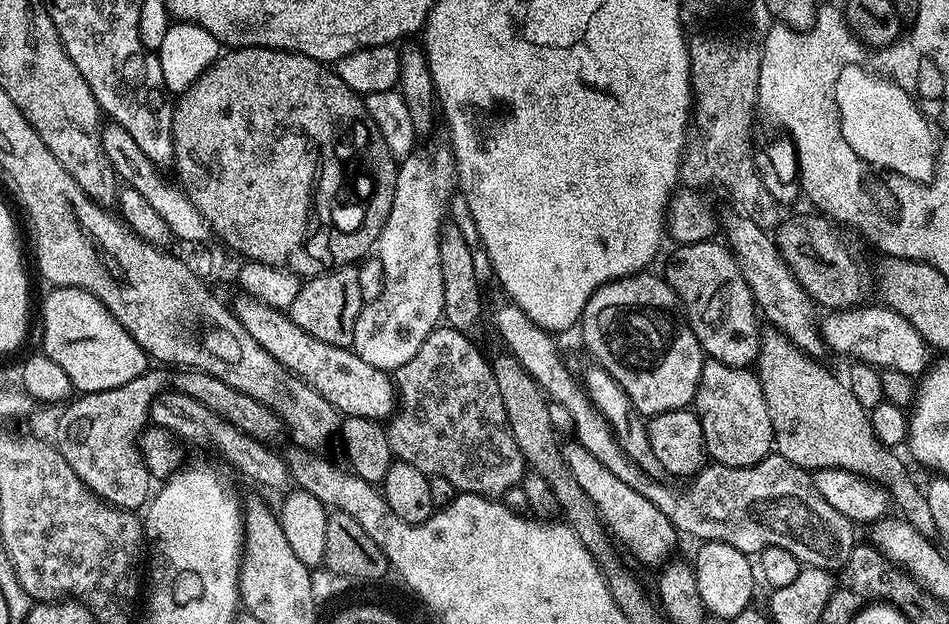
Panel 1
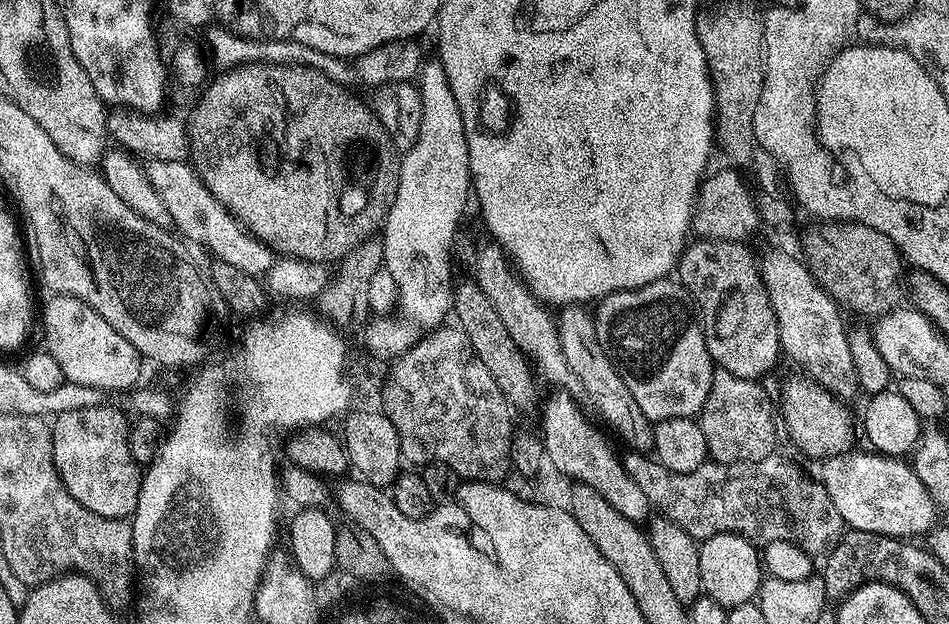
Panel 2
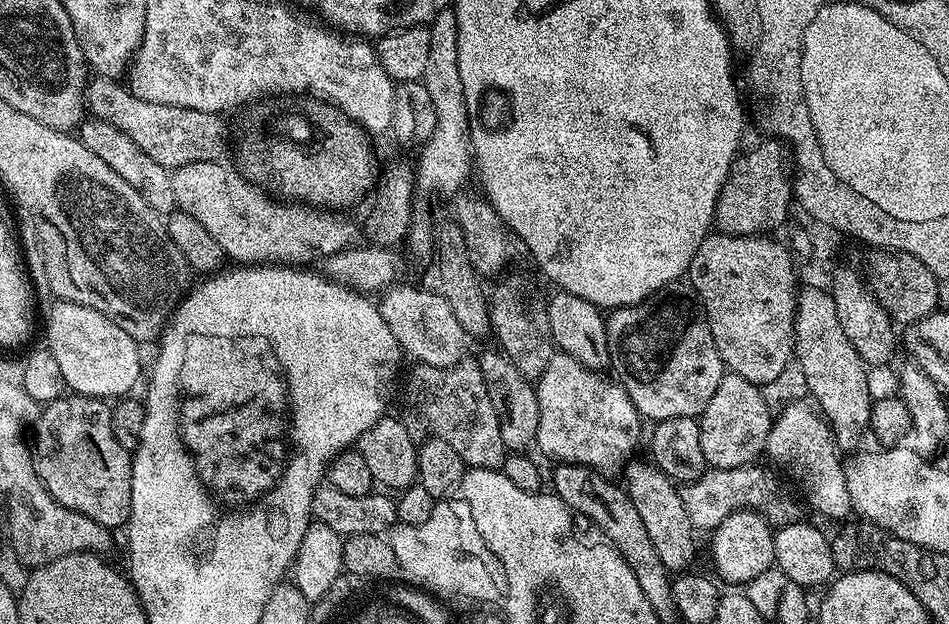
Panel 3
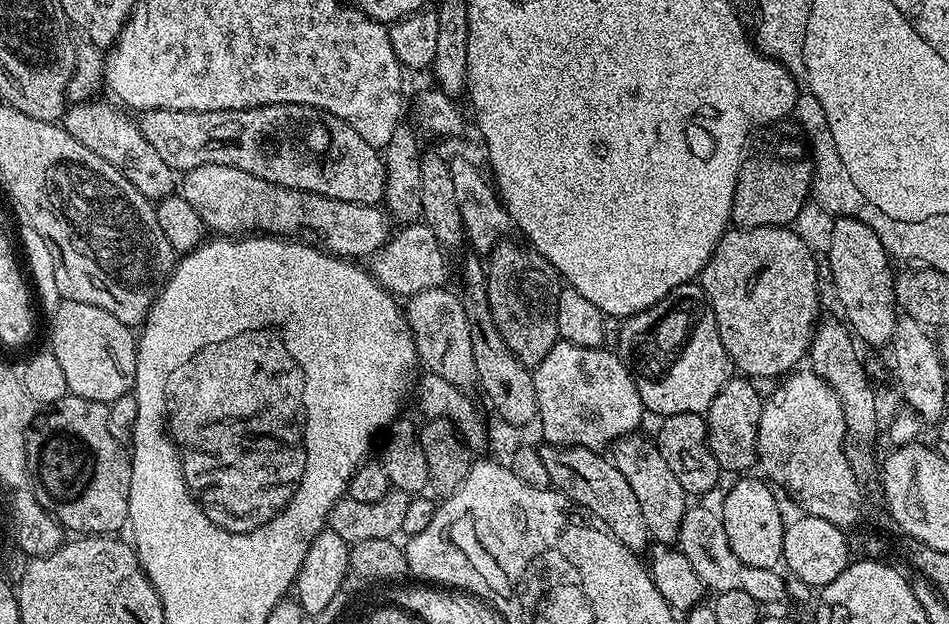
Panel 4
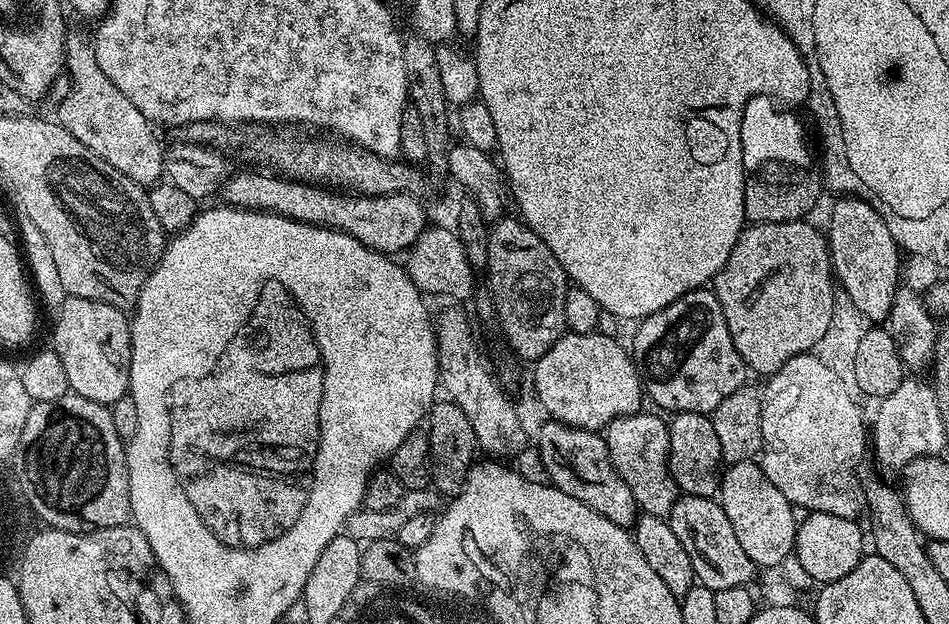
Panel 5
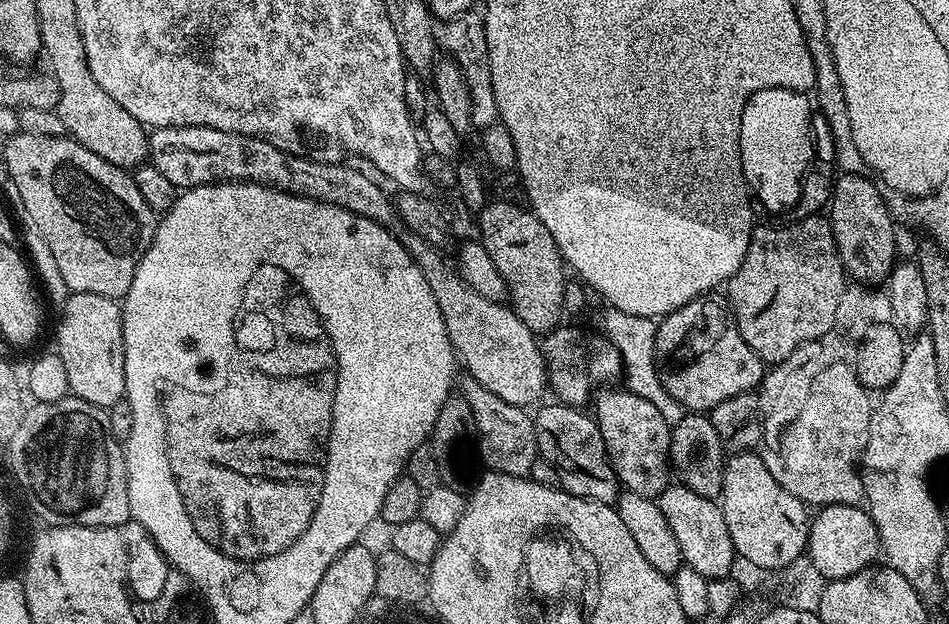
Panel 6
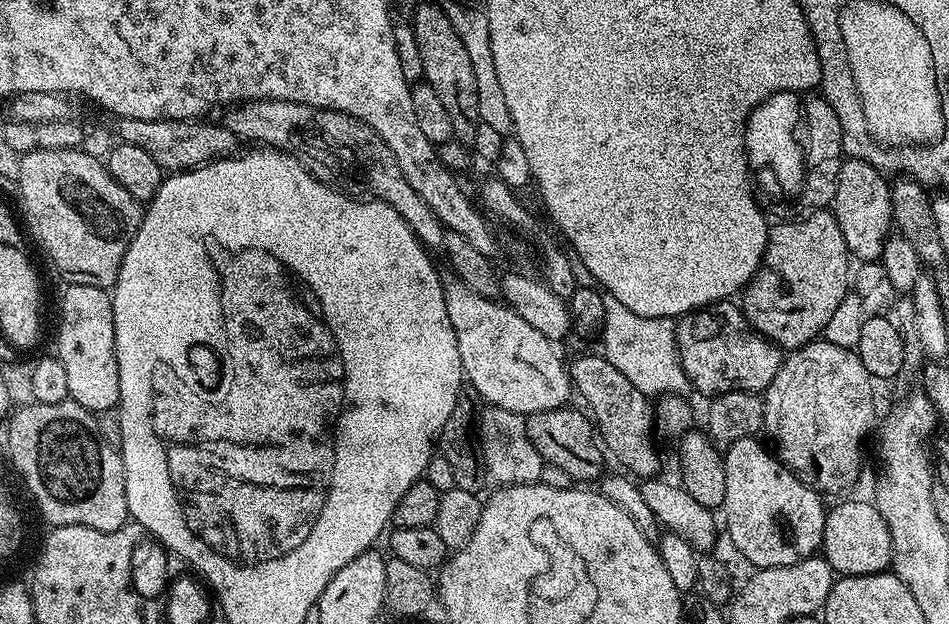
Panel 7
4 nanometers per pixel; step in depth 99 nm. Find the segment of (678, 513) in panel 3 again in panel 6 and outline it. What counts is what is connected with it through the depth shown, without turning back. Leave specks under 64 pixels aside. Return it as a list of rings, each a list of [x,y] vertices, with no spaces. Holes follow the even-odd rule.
[[[624,386],[601,387],[595,393],[595,404],[594,419],[602,434],[602,442],[606,442],[608,460],[616,472],[617,480],[627,491],[659,498],[670,483],[668,451],[672,430],[666,418],[662,418],[662,414],[658,414],[658,409],[646,402],[646,398],[638,398],[638,394],[628,391]]]

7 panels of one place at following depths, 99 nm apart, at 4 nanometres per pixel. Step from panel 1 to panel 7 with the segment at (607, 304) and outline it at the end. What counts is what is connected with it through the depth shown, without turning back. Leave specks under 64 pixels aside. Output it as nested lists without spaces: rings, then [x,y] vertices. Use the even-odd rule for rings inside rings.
[[[717,302],[707,308],[685,311],[676,320],[676,345],[688,380],[708,398],[723,392],[763,393],[778,374],[782,352],[770,340],[756,335],[744,313],[732,302]]]

